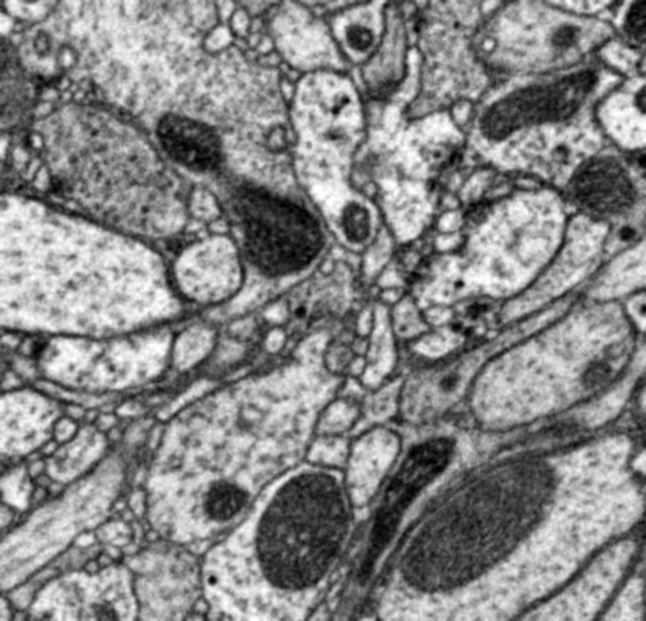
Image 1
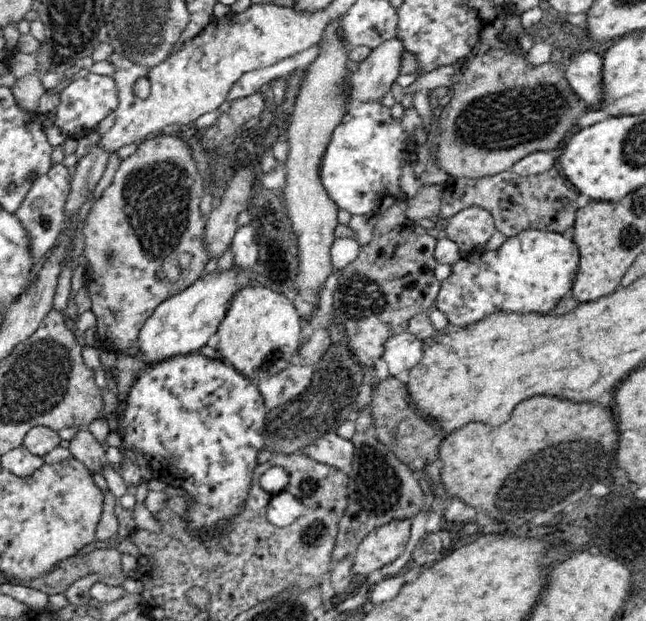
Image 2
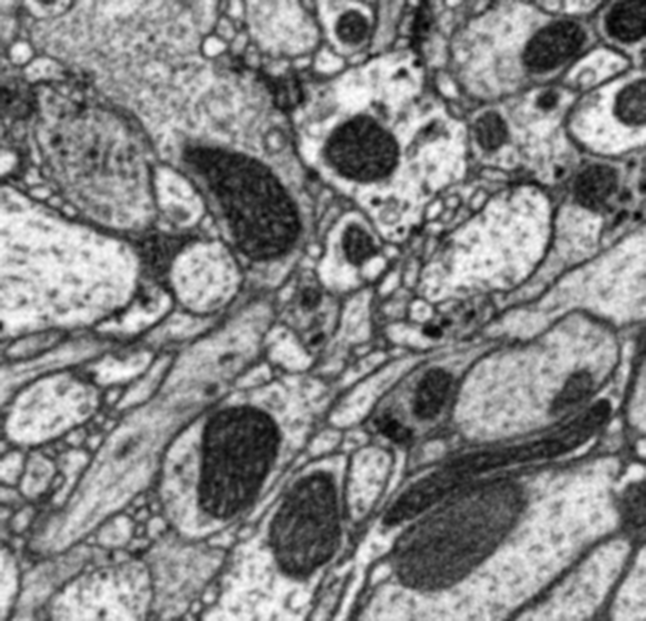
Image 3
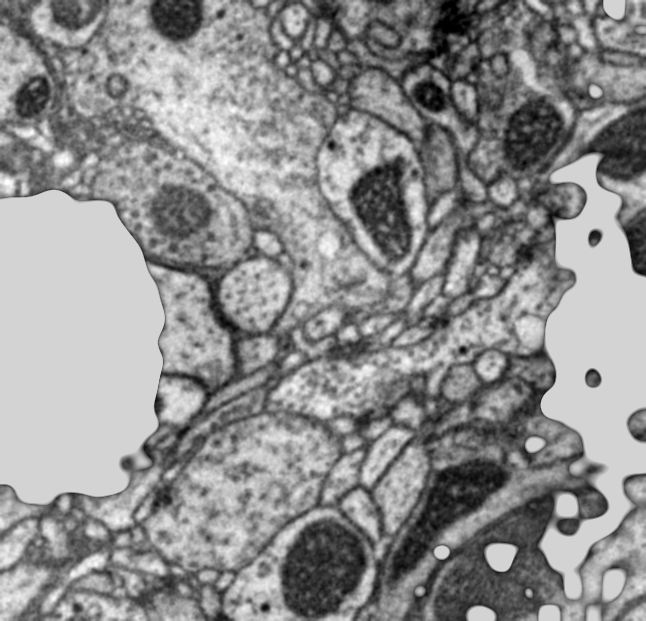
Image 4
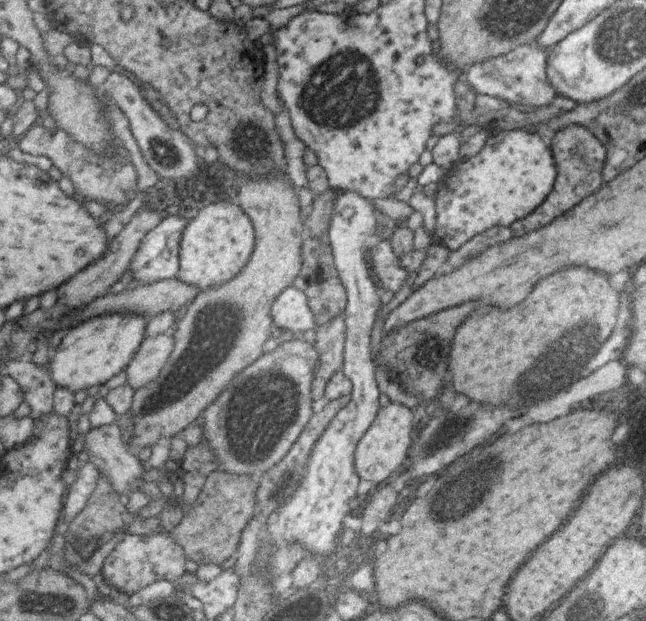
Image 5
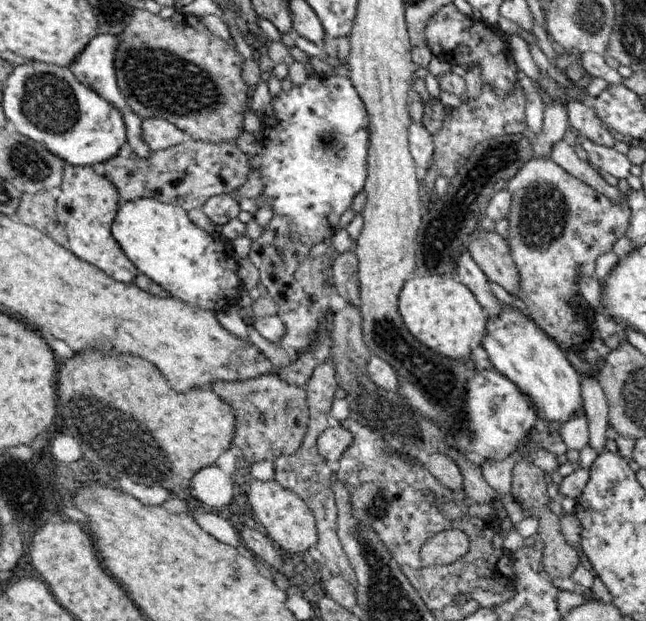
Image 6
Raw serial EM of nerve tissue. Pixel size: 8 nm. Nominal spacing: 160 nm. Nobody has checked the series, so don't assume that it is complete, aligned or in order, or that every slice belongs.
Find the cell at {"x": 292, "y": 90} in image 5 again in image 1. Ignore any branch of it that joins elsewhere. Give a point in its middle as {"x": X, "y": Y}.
{"x": 408, "y": 159}

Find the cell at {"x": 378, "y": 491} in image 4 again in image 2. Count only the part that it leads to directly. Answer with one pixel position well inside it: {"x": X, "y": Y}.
{"x": 384, "y": 544}

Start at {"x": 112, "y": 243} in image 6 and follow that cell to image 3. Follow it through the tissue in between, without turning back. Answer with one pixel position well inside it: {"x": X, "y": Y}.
{"x": 576, "y": 230}

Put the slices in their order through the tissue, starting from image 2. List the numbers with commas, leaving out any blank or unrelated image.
2, 6, 5, 3, 1, 4

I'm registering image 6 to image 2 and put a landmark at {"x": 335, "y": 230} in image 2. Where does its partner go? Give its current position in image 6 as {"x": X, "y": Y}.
{"x": 360, "y": 218}

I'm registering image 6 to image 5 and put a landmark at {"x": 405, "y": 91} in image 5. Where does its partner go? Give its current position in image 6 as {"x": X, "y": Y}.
{"x": 257, "y": 153}

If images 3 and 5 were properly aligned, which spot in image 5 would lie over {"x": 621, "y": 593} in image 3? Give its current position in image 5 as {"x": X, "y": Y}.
{"x": 645, "y": 526}

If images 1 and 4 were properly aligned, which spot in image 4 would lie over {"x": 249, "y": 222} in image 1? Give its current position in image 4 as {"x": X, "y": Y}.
{"x": 287, "y": 257}

